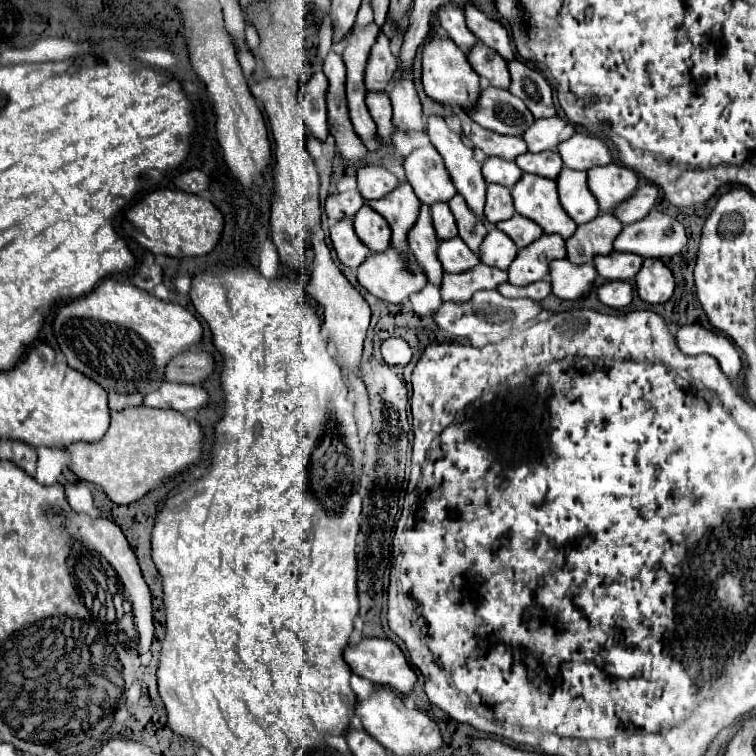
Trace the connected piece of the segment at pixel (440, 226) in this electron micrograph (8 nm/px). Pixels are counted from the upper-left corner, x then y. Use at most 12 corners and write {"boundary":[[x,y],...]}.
{"boundary":[[448,203],[432,205],[438,239],[458,237]]}

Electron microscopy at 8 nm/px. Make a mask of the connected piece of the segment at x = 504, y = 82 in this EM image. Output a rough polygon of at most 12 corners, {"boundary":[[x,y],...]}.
{"boundary":[[478,43],[468,55],[474,71],[492,87],[508,89],[506,61]]}

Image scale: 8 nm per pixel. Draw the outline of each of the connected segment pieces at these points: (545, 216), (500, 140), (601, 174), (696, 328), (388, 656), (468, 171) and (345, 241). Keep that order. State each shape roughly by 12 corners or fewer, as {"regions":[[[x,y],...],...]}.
{"regions":[[[524,173],[512,189],[516,213],[568,239],[578,227],[556,181]],[[454,109],[464,135],[488,157],[514,161],[526,153],[522,137],[482,129]],[[618,163],[588,171],[602,213],[630,199],[638,175]],[[702,325],[674,333],[686,355],[712,355],[726,375],[742,369],[738,349]],[[390,639],[348,645],[354,675],[402,695],[418,675]],[[428,117],[432,145],[456,191],[484,219],[486,181],[474,151],[442,117]],[[352,221],[330,227],[338,261],[360,267],[370,249],[358,239]]]}

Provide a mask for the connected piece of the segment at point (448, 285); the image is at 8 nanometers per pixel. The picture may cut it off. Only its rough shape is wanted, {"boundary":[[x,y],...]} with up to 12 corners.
{"boundary":[[480,263],[458,275],[444,273],[442,301],[466,303],[476,291],[508,281],[502,269]]}

